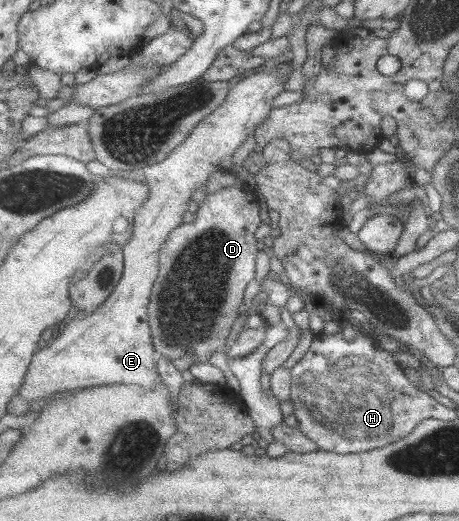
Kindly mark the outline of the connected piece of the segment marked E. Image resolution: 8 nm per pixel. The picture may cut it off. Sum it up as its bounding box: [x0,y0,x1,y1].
[21,67,292,401]

